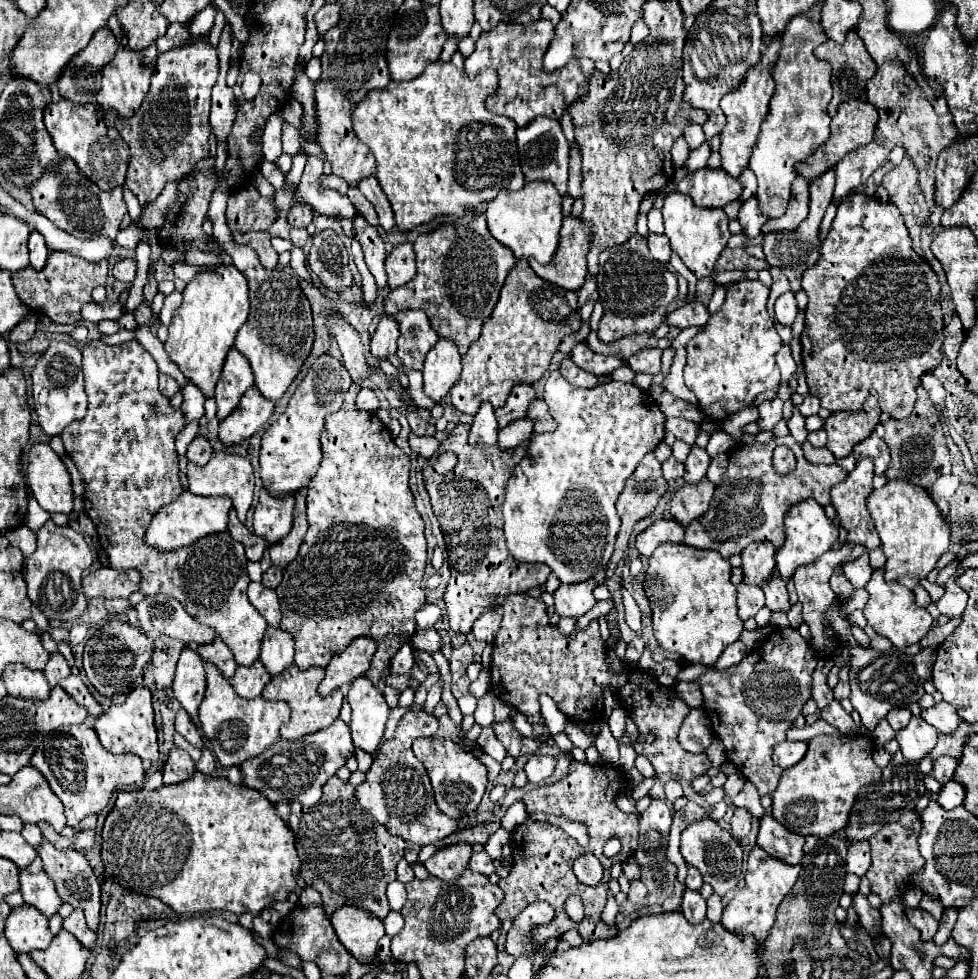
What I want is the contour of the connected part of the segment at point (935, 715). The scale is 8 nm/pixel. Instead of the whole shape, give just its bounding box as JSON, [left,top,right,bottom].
[922,702,960,734]

